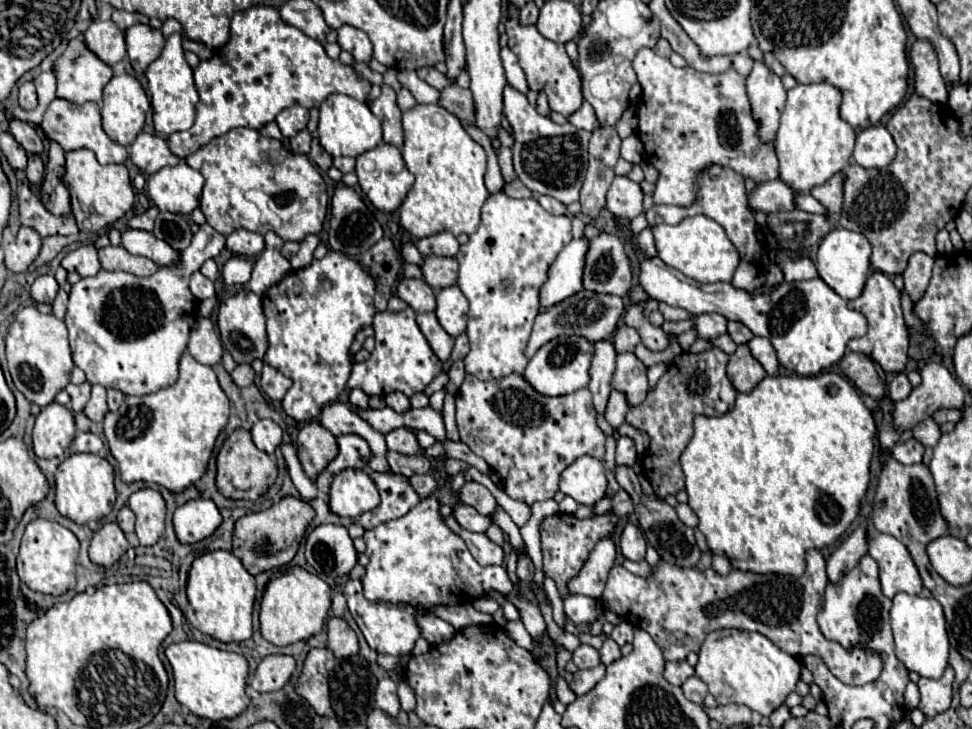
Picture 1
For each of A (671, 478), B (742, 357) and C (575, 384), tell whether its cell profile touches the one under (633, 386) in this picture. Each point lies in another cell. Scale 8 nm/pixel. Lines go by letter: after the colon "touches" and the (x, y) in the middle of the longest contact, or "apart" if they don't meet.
A: touches (643, 400)
B: apart
C: apart

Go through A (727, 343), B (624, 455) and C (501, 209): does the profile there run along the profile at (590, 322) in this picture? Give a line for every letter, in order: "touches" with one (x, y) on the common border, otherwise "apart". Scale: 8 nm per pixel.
A: apart
B: apart
C: touches (528, 337)

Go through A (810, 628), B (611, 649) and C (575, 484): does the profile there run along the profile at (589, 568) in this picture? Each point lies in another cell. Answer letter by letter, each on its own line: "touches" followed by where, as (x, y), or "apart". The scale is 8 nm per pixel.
A: touches (606, 581)
B: apart
C: apart

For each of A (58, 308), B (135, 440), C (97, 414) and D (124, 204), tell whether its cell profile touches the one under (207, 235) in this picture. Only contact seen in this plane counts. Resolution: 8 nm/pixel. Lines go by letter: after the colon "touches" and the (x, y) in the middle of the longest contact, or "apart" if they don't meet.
A: touches (66, 306)
B: touches (164, 387)
C: touches (100, 384)
D: apart

